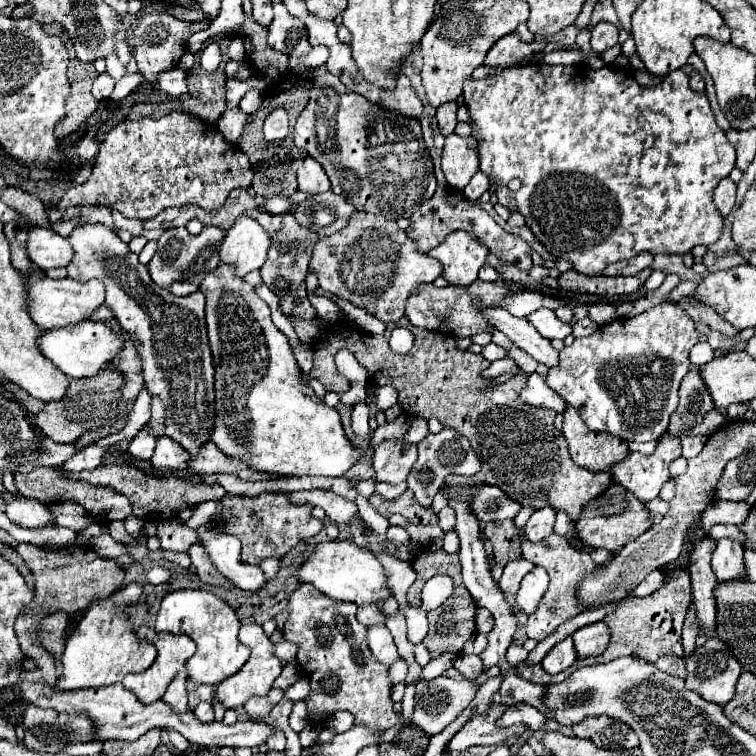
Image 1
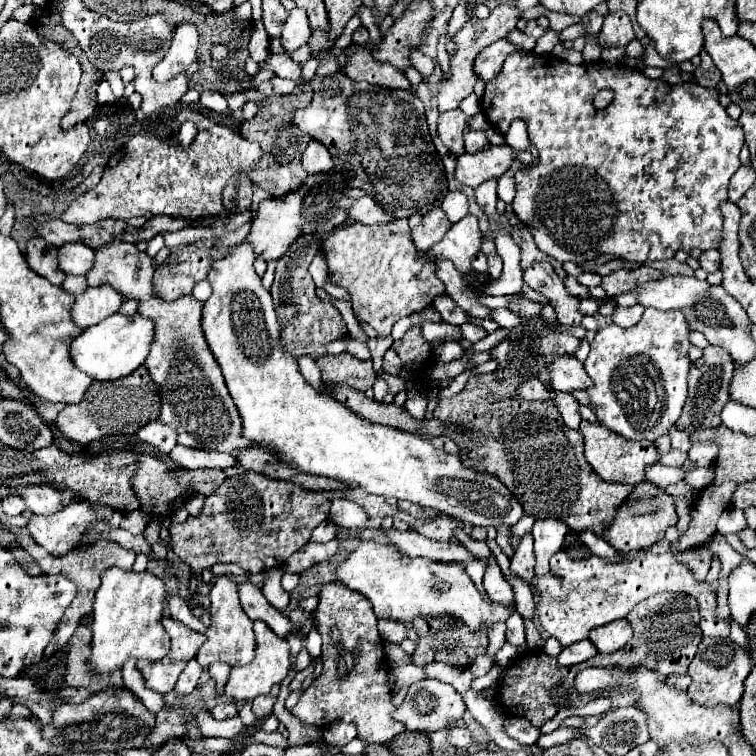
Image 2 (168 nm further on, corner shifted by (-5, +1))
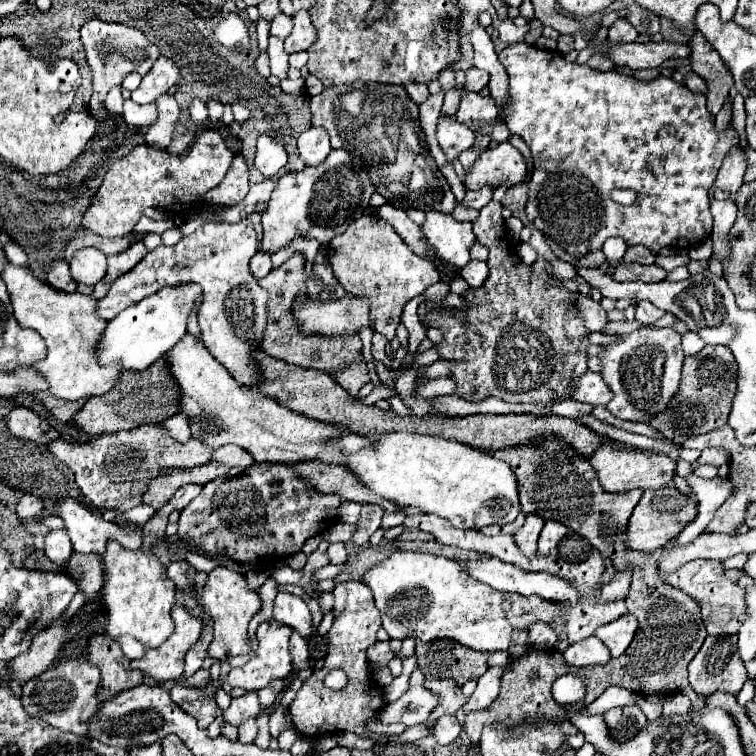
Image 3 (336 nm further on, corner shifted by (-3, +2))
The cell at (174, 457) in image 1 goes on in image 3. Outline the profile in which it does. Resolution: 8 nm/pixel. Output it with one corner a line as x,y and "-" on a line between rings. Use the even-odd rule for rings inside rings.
226,444
226,446
220,446
216,452
214,452
214,458
216,462
222,462
226,466
240,466
240,468
246,468
246,466
252,466
256,460
240,446
234,446
234,444

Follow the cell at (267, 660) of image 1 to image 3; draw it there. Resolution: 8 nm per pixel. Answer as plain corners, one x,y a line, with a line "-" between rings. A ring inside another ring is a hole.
276,620
270,622
262,622
256,630
256,638
258,638
258,648
254,652
254,656
250,658
248,664
244,664
242,668
232,668
228,674
228,686
240,686
244,690
260,690
264,688
270,680
276,678
286,678
292,672
292,660
290,660
290,650
288,650
288,640
290,640
292,628
286,624
278,624

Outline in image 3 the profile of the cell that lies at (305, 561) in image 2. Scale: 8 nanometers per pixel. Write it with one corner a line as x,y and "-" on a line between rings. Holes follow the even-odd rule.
330,544
328,546
328,556
330,556
332,564
344,564
346,558
348,558
346,546
344,544

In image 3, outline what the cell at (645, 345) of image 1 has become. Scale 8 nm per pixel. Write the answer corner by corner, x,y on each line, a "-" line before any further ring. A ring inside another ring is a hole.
640,328
624,336
620,342
606,344
600,358
604,362
602,376
614,392
608,410
622,420
646,422
662,412
670,402
670,396
678,392
684,352
680,346
680,334
674,328

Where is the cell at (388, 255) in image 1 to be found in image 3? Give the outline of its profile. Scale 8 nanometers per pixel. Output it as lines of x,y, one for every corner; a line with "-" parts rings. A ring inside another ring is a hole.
362,216
348,226
348,230
336,236
328,244
328,262
334,268
336,278
350,294
364,294
370,298
372,324
388,342
392,342
400,324
400,314
406,302
420,296
426,288
440,282
440,274
432,262
416,256
398,232
376,216

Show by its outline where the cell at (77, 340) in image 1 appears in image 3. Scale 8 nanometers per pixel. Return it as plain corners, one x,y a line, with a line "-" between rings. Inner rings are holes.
184,284
174,288
162,288
156,294
126,308
108,322
106,334
102,334
102,340
98,344
100,364
120,362
124,370
146,370
186,336
188,316
192,314
192,308
200,308
200,304
202,288
198,288
198,284

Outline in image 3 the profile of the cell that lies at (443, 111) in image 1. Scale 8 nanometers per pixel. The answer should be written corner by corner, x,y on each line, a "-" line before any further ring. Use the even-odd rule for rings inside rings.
440,116
436,134
438,134
440,148
448,160
456,160
460,156
460,152
468,150
474,142
472,140
474,132
470,128
466,128
464,124
458,124
456,118
448,118
448,116

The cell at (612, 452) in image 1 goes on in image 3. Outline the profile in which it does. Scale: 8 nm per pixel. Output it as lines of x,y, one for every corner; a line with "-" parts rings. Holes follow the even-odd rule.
604,446
590,456
590,464
598,474
598,480
606,492
612,494
624,494
634,488
640,490
658,490
664,486
672,484
672,478
676,474
676,462
662,452
648,452
648,450
638,450
638,448
614,448
614,446

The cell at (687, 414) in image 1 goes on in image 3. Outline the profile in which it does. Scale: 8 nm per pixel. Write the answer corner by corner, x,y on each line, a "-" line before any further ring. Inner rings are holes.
704,346
704,356
686,356
682,368
682,380
678,386
678,394
670,400
668,408
656,414
648,426
664,434
668,440
682,444
692,436
700,436
712,432
728,422
728,414
732,408
732,400
736,394
736,380
738,380
738,364
726,346
-
682,406
690,408
690,416
682,414

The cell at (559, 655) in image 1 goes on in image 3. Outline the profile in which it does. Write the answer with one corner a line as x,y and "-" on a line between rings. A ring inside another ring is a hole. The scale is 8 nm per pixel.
584,638
576,644
570,644
564,652
564,660
570,666
594,666
594,664
606,664
610,660
610,650
596,638

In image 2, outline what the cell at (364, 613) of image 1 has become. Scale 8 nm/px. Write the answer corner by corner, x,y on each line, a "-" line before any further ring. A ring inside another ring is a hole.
378,619
378,631
380,631
382,639
392,641
392,643
400,643
402,639
406,639
404,625
394,619

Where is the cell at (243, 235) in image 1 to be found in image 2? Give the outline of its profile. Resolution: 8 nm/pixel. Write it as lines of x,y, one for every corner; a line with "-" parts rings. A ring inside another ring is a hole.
336,171
320,173
320,175
316,173
306,179
306,183
302,185
300,191
286,193
282,197
264,199
252,217
252,229
246,237
246,243
250,243
254,247
256,257
262,257
268,263
268,261
280,259
298,235
332,231
334,227
338,227
340,223
344,223
348,219
346,207
348,207
348,203
352,203
352,199
340,195
340,191
344,187
346,187
344,177
-
314,223
318,223
316,229
314,229

